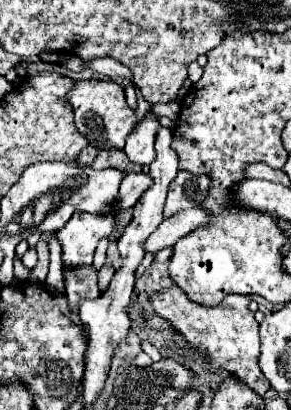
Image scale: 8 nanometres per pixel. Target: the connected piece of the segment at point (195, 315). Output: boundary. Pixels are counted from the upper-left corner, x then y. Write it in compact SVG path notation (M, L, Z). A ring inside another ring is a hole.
M171 286L165 290L155 290L149 298L153 312L167 320L177 334L181 334L191 352L201 352L207 356L209 372L223 370L237 380L245 382L253 392L265 394L269 390L267 378L261 374L259 368L259 324L253 318L253 312L249 310L249 296L225 296L221 304L217 306L197 306L195 302L189 302L189 298L183 294L181 288Z

